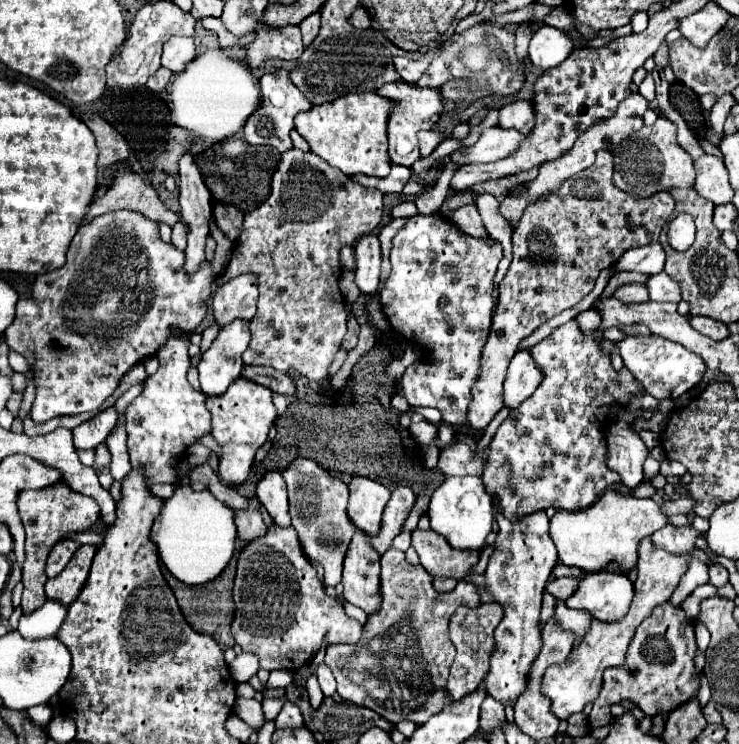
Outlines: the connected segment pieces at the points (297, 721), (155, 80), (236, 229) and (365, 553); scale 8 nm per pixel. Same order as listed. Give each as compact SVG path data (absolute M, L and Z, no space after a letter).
M286 701L282 711L276 717L276 727L300 727L302 725L302 713L298 711L298 707L294 707L294 703Z
M160 67L150 79L148 79L148 83L146 83L146 87L148 89L152 89L152 91L156 91L156 93L162 93L164 89L166 89L166 85L168 85L168 81L172 79L172 71L170 69L164 69L164 67Z
M216 203L216 205L212 207L212 215L214 215L218 227L220 227L232 241L236 241L238 235L242 233L242 219L244 219L244 215L242 215L236 207L222 207L220 203Z
M356 527L354 539L348 547L344 559L344 599L366 613L374 613L380 607L378 595L378 579L380 579L380 555L370 547L366 531Z

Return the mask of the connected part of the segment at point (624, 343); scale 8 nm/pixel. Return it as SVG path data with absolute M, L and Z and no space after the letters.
M626 335L622 341L616 343L626 369L642 383L642 387L656 399L676 399L696 383L700 383L706 365L702 357L690 353L686 347L662 339L660 335Z

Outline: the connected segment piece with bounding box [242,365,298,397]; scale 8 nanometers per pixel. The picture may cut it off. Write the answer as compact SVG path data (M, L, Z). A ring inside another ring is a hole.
M244 365L242 369L242 375L246 379L252 379L254 383L258 385L264 385L276 393L282 393L282 395L296 395L298 389L294 385L294 381L288 377L288 373L282 373L282 371L274 371L272 367L254 367L254 365Z

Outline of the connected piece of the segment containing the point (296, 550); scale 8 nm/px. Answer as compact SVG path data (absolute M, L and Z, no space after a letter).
M274 523L272 527L268 527L264 535L244 543L238 555L234 603L236 603L236 615L232 623L232 635L236 643L242 647L242 651L254 653L260 661L260 667L268 671L274 669L296 671L322 647L324 635L326 643L356 643L362 635L362 625L354 619L348 619L342 609L342 603L324 593L322 581L318 579L318 573L312 567L312 563L304 557L298 543L298 535L292 525L278 527Z

